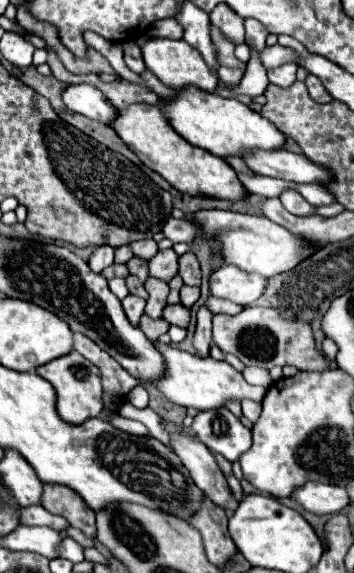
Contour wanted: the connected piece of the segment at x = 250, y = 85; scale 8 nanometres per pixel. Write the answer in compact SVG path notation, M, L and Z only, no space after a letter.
M250 48L250 50L248 70L243 78L243 84L239 84L239 88L231 88L231 92L247 94L247 96L261 96L267 90L269 80L267 80L267 72L259 60L260 52L254 48Z

